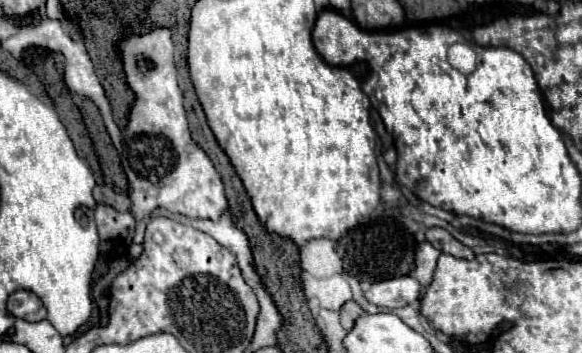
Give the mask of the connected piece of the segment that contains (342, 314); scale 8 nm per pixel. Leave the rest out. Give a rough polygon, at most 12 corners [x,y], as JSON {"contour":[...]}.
{"contour":[[347,301],[339,309],[343,329],[353,327],[353,319],[361,315],[363,309],[355,301]]}

